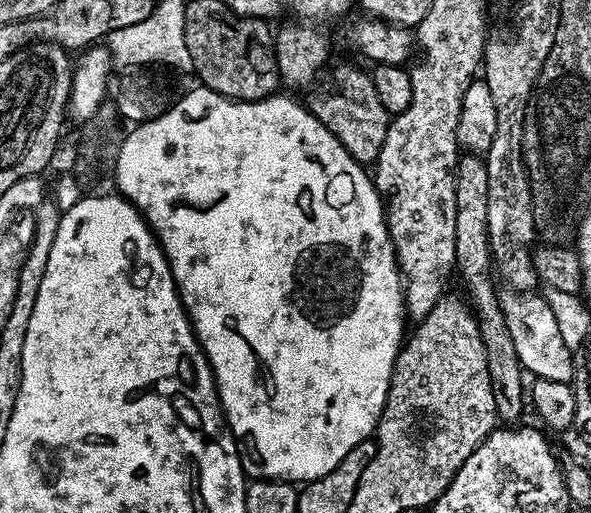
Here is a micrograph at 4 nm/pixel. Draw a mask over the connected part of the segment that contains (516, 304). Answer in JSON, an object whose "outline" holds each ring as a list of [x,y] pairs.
{"outline":[[[505,291],[500,294],[501,310],[507,319],[507,331],[515,343],[515,351],[521,360],[522,370],[533,373],[534,378],[556,379],[558,383],[573,380],[574,350],[563,343],[555,314],[540,292],[518,293]]]}

